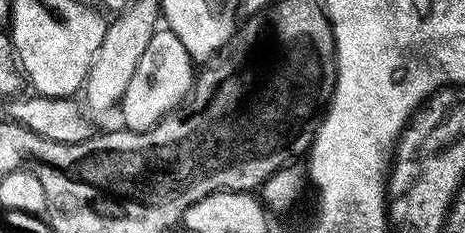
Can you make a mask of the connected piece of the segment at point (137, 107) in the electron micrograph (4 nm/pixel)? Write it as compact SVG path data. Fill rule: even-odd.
M170 29L156 30L137 61L137 69L129 81L121 100L123 107L122 126L129 131L148 131L164 115L175 110L190 91L193 82L193 61ZM192 67L192 71L191 71Z

